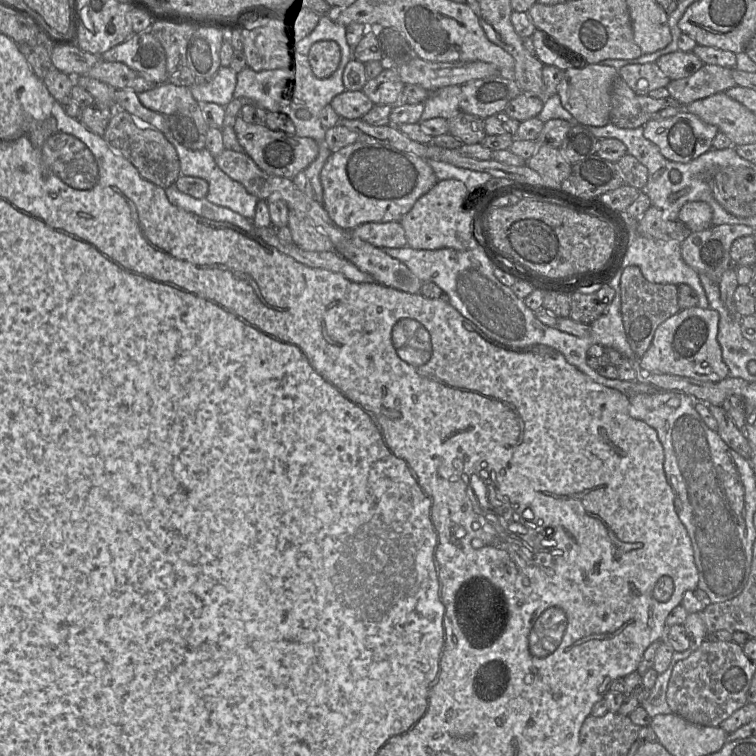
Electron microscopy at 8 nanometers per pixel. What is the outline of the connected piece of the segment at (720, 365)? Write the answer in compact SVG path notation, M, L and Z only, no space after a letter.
M698 306L679 310L656 329L651 345L639 358L640 367L655 374L671 374L717 382L729 376L717 341L719 314Z

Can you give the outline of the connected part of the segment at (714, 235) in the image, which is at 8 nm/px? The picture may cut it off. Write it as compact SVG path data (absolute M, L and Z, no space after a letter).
M722 224L691 232L680 244L681 256L697 274L719 283L723 273L732 267L730 248L733 241L754 233L753 228L742 224Z

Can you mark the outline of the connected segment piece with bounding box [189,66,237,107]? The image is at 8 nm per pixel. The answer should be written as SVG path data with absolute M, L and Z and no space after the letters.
M221 66L209 82L194 84L189 89L197 102L212 102L225 107L233 99L236 75L227 66Z

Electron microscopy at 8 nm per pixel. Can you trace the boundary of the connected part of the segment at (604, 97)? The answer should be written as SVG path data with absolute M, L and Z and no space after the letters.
M585 64L580 68L569 68L564 71L557 94L562 106L579 124L586 127L602 127L610 122L610 89L618 76L615 68L603 64Z

